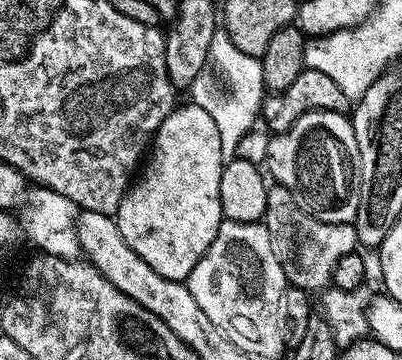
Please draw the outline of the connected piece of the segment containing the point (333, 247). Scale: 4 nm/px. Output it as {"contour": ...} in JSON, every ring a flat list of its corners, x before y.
{"contour":[[276,182,267,188,261,222,267,228,269,241,273,241,273,253,277,253,277,261,281,261,288,284,308,293,322,293,332,286,331,278,333,269,337,269,337,261,359,247,354,223,321,221,305,213,289,190]]}

